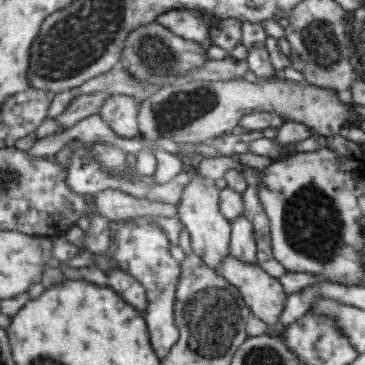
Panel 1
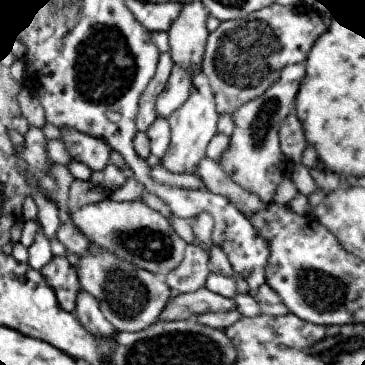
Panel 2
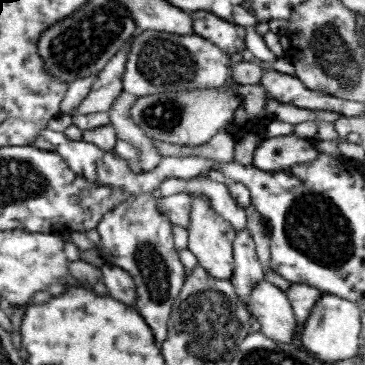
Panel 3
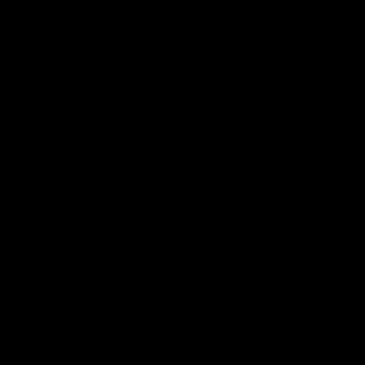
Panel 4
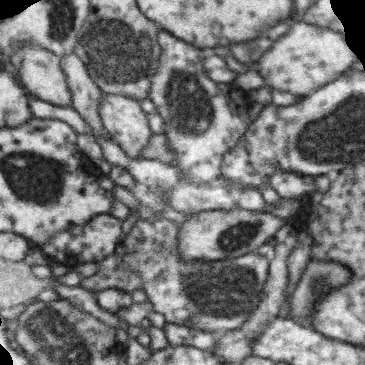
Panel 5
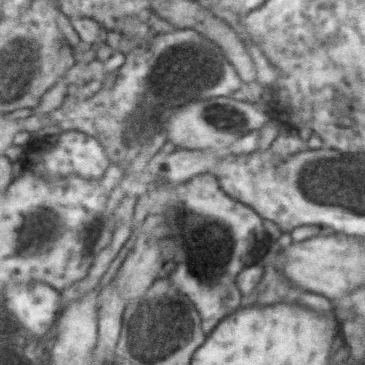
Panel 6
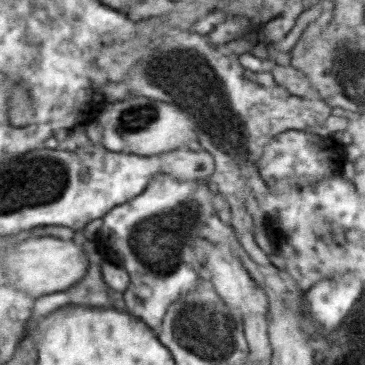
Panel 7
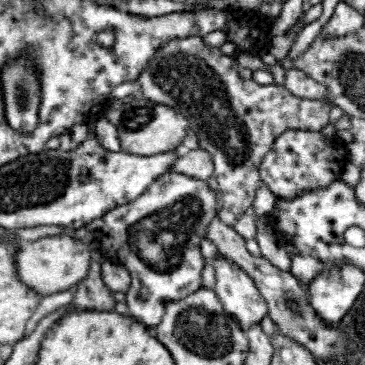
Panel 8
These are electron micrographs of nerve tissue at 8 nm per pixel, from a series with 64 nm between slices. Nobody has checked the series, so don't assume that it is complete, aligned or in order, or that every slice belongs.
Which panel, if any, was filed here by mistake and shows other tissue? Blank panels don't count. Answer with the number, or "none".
none

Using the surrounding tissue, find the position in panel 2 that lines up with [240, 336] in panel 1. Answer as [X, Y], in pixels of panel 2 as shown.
[230, 26]

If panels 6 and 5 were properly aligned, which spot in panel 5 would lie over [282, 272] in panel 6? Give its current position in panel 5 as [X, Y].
[252, 67]

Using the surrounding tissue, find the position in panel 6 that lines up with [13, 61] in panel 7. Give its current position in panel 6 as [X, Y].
[351, 61]

